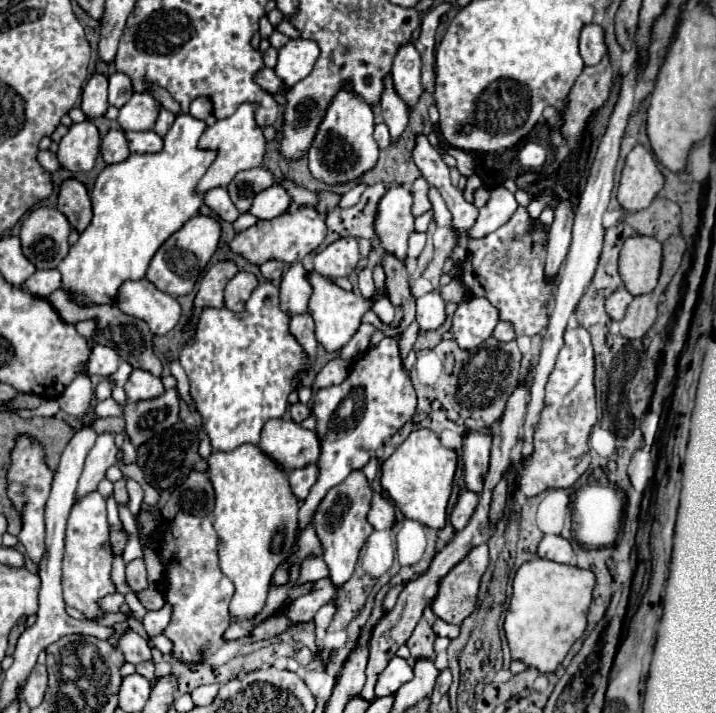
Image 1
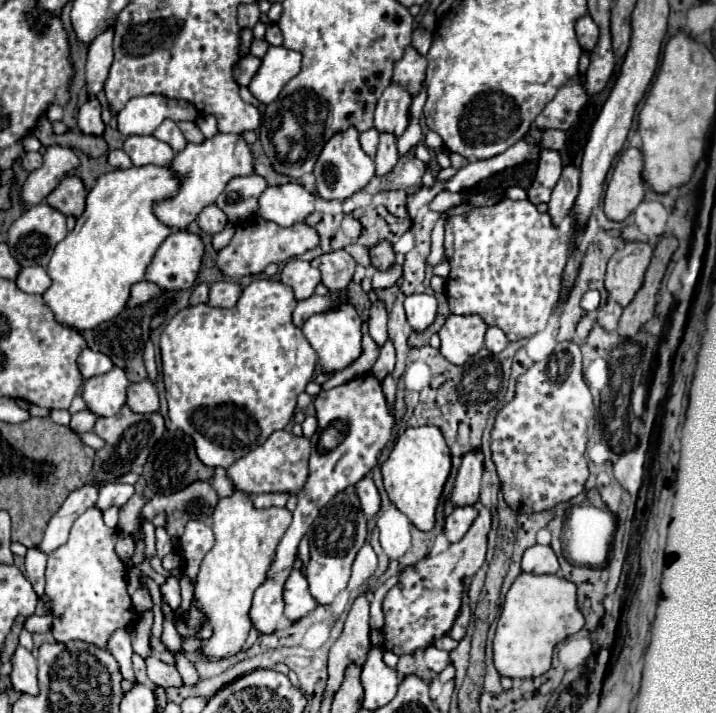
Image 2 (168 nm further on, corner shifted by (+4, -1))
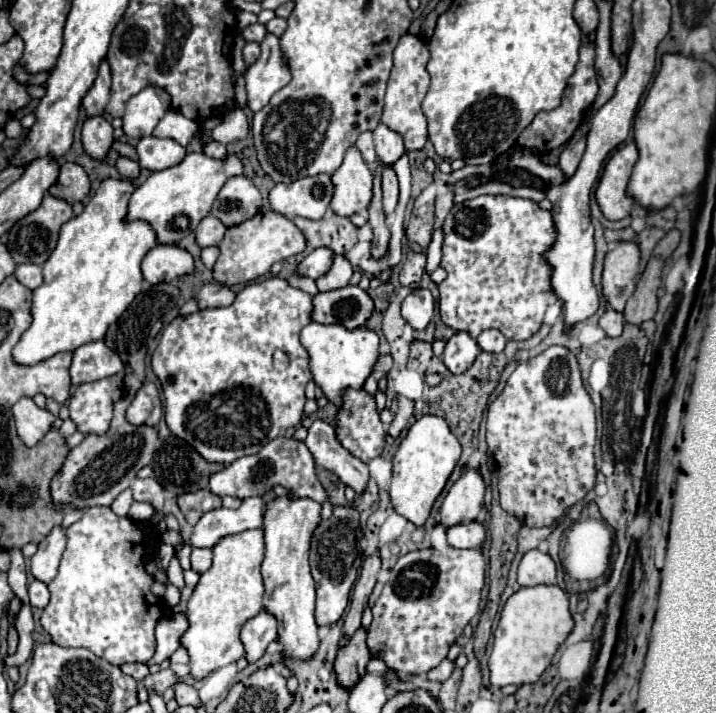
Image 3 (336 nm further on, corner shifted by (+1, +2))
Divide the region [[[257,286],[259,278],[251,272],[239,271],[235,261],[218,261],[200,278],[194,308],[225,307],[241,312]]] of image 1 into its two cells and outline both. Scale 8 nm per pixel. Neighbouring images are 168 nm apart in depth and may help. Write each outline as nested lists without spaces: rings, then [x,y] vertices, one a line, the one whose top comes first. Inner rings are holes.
[[[221,260],[212,265],[197,285],[198,293],[194,299],[194,308],[204,310],[225,307],[225,288],[237,272],[239,268],[233,260]]]
[[[244,271],[237,272],[225,288],[225,308],[232,312],[241,312],[257,286],[259,286],[259,278],[255,274]]]

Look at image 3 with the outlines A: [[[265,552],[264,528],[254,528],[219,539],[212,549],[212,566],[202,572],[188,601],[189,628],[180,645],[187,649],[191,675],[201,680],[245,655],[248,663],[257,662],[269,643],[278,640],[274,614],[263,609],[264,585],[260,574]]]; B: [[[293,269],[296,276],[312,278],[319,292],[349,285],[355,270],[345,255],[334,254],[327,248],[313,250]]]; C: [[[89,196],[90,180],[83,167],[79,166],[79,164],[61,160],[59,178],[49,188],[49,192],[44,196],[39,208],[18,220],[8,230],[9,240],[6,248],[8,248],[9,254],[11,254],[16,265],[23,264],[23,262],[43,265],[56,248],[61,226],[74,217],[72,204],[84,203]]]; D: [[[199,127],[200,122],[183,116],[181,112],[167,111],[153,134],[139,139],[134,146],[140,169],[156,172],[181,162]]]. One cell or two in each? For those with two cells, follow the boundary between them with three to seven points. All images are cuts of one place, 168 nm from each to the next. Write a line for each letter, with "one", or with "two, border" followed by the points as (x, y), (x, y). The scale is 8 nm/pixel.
A: two, border (262, 609), (249, 617), (240, 628), (239, 636), (245, 654)
B: two, border (334, 254), (331, 258), (330, 267), (314, 280)
C: two, border (48, 193), (60, 199), (71, 204)
D: two, border (151, 135), (170, 137), (185, 148)

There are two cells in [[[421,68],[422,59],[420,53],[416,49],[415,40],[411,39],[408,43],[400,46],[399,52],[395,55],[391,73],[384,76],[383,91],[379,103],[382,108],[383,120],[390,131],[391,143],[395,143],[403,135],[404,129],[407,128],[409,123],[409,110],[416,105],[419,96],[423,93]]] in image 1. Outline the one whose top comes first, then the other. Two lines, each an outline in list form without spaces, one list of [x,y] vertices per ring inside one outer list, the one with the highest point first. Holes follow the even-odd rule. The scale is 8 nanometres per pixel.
[[[411,39],[400,46],[391,68],[393,88],[396,88],[397,95],[404,100],[409,109],[416,105],[423,93],[421,68],[420,53],[416,49],[415,40]]]
[[[391,73],[384,76],[383,91],[379,103],[382,108],[383,120],[390,131],[391,143],[395,143],[403,135],[404,129],[407,128],[410,109],[404,100],[397,95],[396,88],[393,88]]]

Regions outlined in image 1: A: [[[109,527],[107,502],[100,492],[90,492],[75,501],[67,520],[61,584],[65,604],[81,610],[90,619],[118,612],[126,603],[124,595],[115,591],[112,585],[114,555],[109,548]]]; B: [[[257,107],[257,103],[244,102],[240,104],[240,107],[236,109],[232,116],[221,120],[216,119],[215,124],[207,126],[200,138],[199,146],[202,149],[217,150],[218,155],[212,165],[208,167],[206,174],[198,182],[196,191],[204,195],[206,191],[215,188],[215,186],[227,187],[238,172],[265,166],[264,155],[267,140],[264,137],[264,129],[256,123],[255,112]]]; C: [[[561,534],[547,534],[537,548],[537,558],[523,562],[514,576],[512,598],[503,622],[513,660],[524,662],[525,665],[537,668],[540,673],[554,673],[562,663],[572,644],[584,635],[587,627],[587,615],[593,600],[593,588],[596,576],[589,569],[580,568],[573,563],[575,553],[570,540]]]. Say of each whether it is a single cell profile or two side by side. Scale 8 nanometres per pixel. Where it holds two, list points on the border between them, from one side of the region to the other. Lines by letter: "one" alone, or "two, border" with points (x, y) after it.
A: two, border (115, 591), (104, 595), (97, 603), (105, 612)
B: one
C: two, border (537, 557), (551, 559), (559, 563), (573, 563)

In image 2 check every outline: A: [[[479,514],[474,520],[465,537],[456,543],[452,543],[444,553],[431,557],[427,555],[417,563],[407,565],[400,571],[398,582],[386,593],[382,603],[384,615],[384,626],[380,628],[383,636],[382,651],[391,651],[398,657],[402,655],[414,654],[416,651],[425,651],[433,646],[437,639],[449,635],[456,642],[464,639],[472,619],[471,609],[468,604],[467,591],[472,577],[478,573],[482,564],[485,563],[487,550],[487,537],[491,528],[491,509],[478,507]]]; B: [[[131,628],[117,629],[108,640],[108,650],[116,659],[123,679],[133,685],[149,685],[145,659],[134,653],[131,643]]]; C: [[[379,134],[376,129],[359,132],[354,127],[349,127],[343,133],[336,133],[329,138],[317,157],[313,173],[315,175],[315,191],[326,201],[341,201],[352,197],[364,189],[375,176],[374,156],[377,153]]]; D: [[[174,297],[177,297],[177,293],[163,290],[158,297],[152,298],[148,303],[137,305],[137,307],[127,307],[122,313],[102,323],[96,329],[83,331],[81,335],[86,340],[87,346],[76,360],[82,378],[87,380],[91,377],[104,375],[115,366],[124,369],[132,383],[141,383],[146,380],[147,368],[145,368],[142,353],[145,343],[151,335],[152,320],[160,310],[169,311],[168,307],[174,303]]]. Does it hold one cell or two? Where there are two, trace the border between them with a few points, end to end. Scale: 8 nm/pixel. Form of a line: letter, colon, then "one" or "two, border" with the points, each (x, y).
A: two, border (467, 603), (459, 610), (449, 634)
B: two, border (134, 653), (130, 660), (135, 679), (138, 682)
C: two, border (359, 132), (359, 145), (373, 158)
D: two, border (86, 346), (105, 353), (115, 365)

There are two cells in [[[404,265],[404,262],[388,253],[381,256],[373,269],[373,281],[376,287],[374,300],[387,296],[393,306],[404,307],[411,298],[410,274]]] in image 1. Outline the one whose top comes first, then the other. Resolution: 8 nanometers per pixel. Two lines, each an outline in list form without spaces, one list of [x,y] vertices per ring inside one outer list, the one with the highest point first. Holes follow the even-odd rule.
[[[384,253],[379,262],[382,263],[387,276],[387,298],[393,306],[404,307],[411,298],[410,274],[404,266],[405,263],[388,253]]]
[[[378,262],[378,264],[376,264],[373,269],[373,281],[376,287],[376,294],[373,295],[374,300],[378,297],[387,296],[386,280],[387,276],[385,275],[382,263]]]

